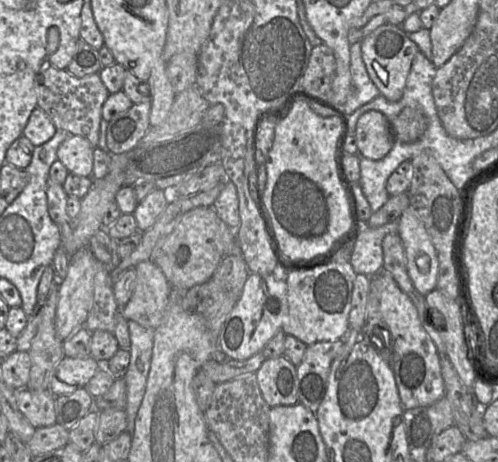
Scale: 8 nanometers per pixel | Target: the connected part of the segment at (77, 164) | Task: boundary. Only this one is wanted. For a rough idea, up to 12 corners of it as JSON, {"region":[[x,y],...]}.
{"region":[[70,134],[57,160],[71,174],[91,176],[93,149],[86,138]]}

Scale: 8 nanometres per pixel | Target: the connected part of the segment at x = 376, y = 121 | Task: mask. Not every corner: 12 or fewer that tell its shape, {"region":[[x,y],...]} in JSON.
{"region":[[367,111],[356,123],[358,155],[384,158],[395,143],[388,118]]}

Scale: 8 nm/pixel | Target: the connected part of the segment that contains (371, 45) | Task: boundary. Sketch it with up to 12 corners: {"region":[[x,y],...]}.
{"region":[[398,26],[360,47],[381,95],[400,101],[418,46]]}

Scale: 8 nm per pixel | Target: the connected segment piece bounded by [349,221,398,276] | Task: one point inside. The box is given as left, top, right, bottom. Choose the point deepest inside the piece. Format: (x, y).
(366, 257)

